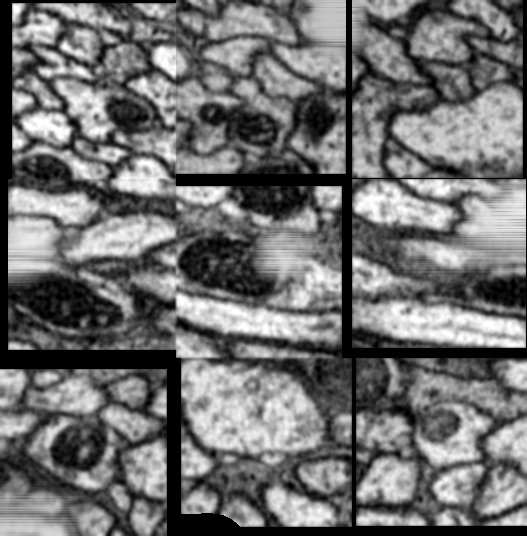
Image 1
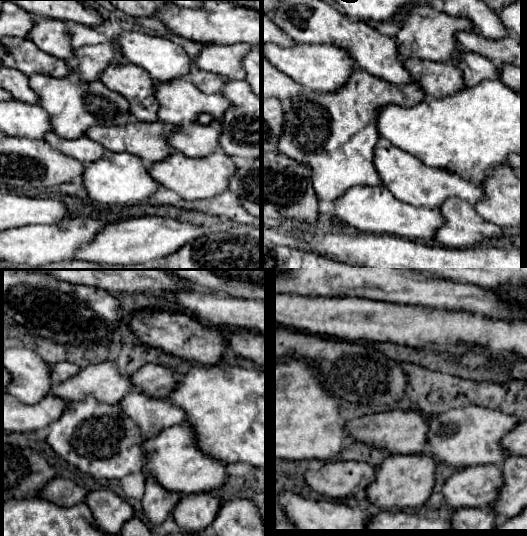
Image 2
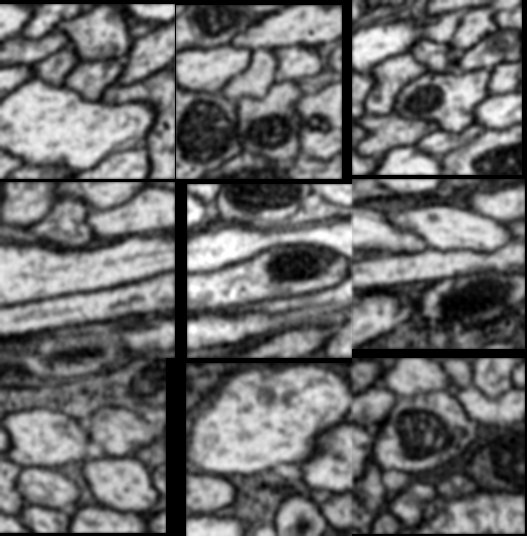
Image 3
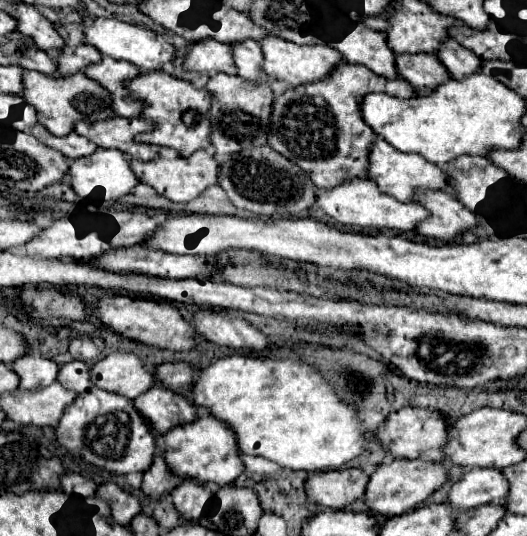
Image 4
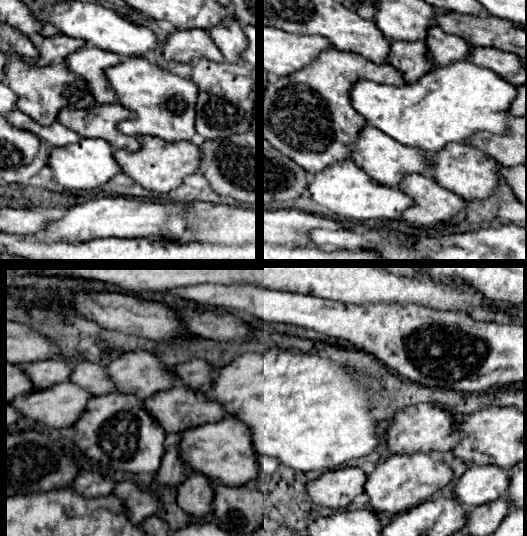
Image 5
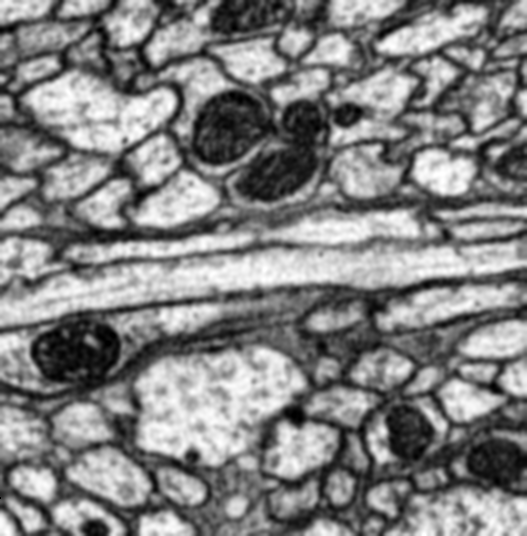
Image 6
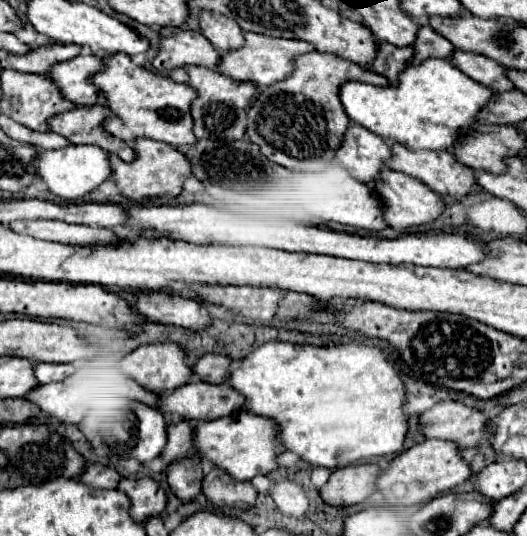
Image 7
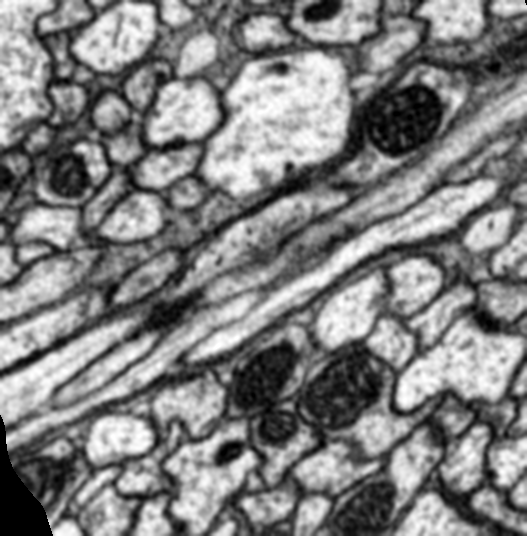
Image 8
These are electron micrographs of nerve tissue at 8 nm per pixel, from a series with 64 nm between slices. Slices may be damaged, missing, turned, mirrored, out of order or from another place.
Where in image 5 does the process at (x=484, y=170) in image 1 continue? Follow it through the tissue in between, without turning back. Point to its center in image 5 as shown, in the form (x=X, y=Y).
(x=451, y=103)

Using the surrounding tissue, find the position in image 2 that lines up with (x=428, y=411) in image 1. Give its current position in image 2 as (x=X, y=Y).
(x=436, y=414)

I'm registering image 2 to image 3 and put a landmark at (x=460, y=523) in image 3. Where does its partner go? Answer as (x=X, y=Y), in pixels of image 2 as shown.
(x=67, y=527)

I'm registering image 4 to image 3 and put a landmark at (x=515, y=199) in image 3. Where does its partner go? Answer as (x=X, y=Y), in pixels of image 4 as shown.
(x=9, y=208)

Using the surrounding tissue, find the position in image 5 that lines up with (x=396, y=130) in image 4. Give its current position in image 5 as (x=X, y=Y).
(x=394, y=120)

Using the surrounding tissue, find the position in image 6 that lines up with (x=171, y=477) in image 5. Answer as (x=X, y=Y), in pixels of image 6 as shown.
(x=361, y=475)

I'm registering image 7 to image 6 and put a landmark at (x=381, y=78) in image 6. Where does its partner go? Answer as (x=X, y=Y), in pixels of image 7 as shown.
(x=145, y=78)

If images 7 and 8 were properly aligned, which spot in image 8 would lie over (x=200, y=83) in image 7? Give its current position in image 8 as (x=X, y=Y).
(x=277, y=463)

